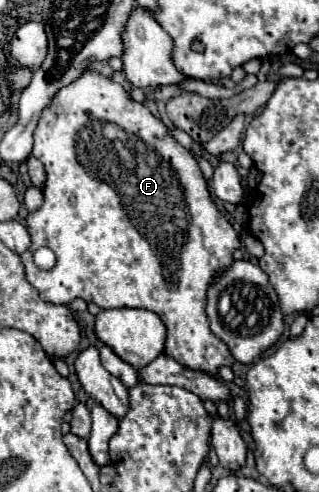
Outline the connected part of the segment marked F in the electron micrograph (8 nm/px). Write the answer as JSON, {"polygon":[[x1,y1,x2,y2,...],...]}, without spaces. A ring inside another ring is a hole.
{"polygon":[[83,73,77,81,73,81,71,85,59,89,59,93,53,97,51,105,41,113,39,125,35,129,35,145,31,155,35,155,43,165,45,165,45,173,47,173,47,181,43,185,43,205,37,211,31,211,27,215,27,231,31,235,31,247,21,255,21,261,25,265,25,275,27,281,39,291,39,295,55,305,69,305,73,299,83,299,87,303,95,303,103,309,113,309,113,307,133,307,133,309,149,309,153,313,157,313,161,317,161,321,167,327,167,339,165,339,165,353,169,357,173,357,177,363,181,363,187,369,193,371,203,371,207,375,217,377,219,367,227,365,233,367,235,359,231,357,227,345,223,345,223,341,219,341,209,325,207,325,207,315,205,315,205,291,209,287,209,281,213,279,213,271,231,265,233,261,233,251,239,249,239,235,235,233,235,229,231,227,231,223,225,219,225,215,215,207,215,203,211,201,211,195,207,191,207,183,203,179,203,173,197,165,197,161,193,159,193,155,181,147,171,135,169,129,163,125,161,119,157,119,155,115,149,113,149,109,143,103,131,101,127,91,103,77,101,73],[41,247,49,247,55,251,57,263,53,269,49,271,41,271,39,267,35,267,33,263,33,253]]}

